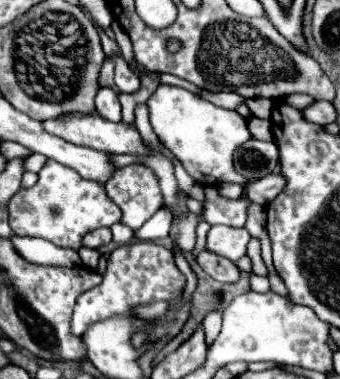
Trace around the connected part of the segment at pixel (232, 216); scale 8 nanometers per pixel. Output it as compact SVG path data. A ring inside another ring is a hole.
M209 186L205 188L205 210L203 210L203 218L209 224L225 224L225 226L233 226L233 228L243 228L245 226L245 210L247 210L247 200L239 198L239 200L229 200L223 198L217 188Z

